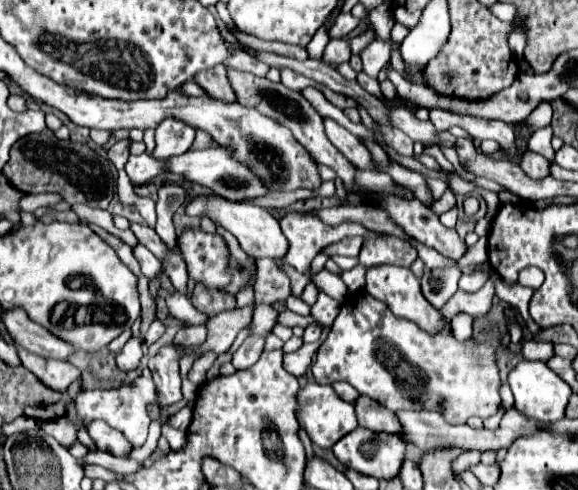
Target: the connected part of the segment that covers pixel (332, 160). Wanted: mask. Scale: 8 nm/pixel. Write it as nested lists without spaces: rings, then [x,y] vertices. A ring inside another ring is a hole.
[[[227,70],[227,72],[229,72],[229,80],[231,80],[231,86],[237,94],[239,104],[249,106],[249,108],[257,108],[261,114],[265,114],[265,116],[273,118],[275,122],[279,122],[281,126],[289,128],[291,134],[297,138],[297,142],[301,142],[301,146],[305,146],[317,162],[331,166],[337,172],[337,176],[343,180],[343,184],[351,188],[355,168],[351,168],[349,160],[345,156],[341,156],[339,150],[325,138],[325,130],[321,126],[321,116],[313,110],[313,106],[303,98],[301,92],[285,88],[281,82],[275,84],[275,82],[269,82],[267,78],[257,78],[253,74],[241,74],[239,70]]]

